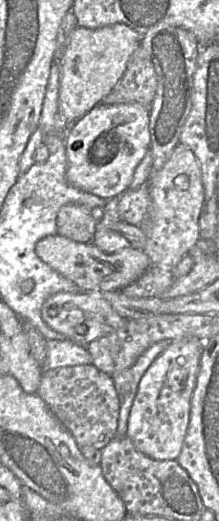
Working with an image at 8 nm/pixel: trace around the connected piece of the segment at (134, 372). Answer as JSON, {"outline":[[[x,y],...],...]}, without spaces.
{"outline":[[[161,340],[147,348],[129,368],[111,374],[120,399],[119,420],[115,437],[127,436],[128,420],[140,380],[170,340]]]}

